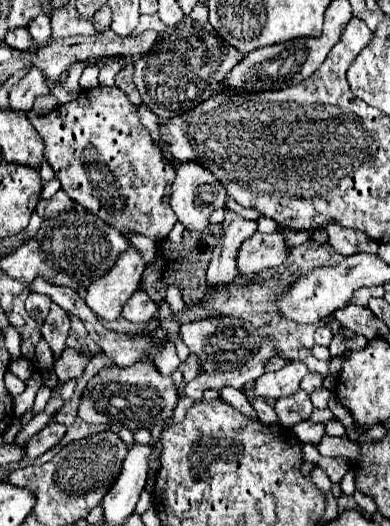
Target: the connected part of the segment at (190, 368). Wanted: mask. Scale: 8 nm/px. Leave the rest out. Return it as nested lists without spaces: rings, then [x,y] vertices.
[[[189,355],[189,359],[181,365],[181,371],[183,371],[183,377],[185,377],[185,383],[191,381],[197,373],[201,373],[201,367],[199,367],[199,359],[195,359],[193,355]]]

